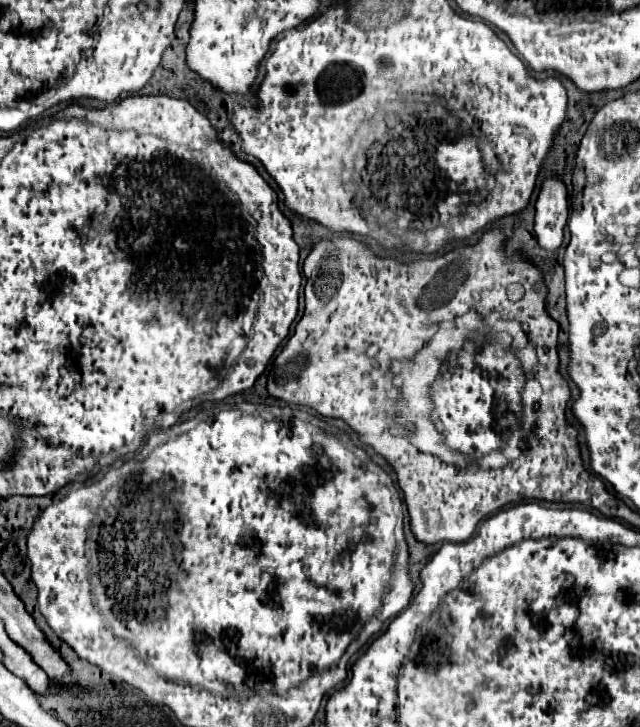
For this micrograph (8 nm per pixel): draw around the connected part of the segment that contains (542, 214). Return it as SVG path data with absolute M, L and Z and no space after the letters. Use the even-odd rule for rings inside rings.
M555 177L545 179L541 185L541 193L535 203L535 209L537 209L535 233L537 233L539 245L547 251L559 249L563 241L563 227L569 215L565 183Z

